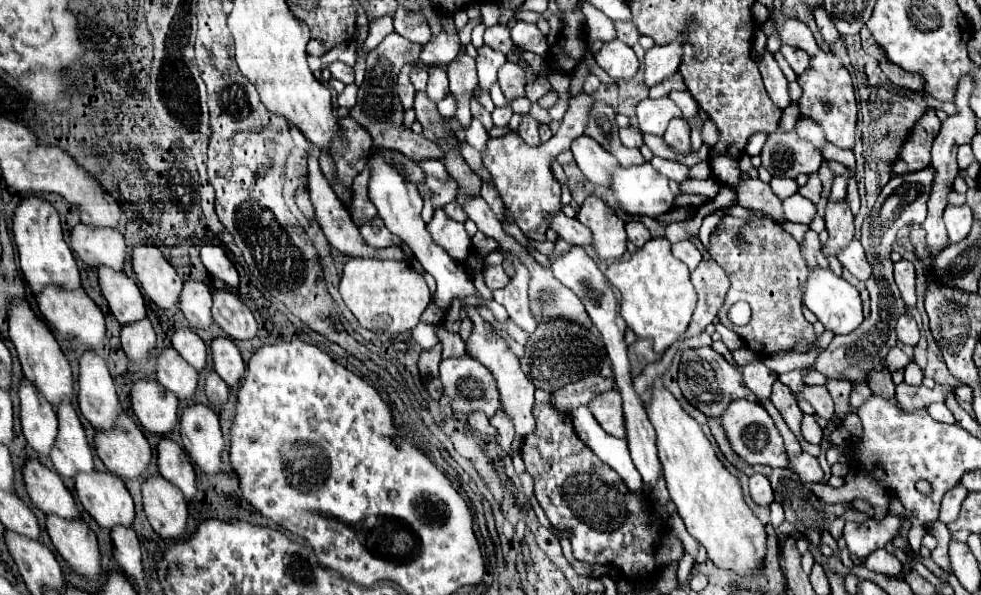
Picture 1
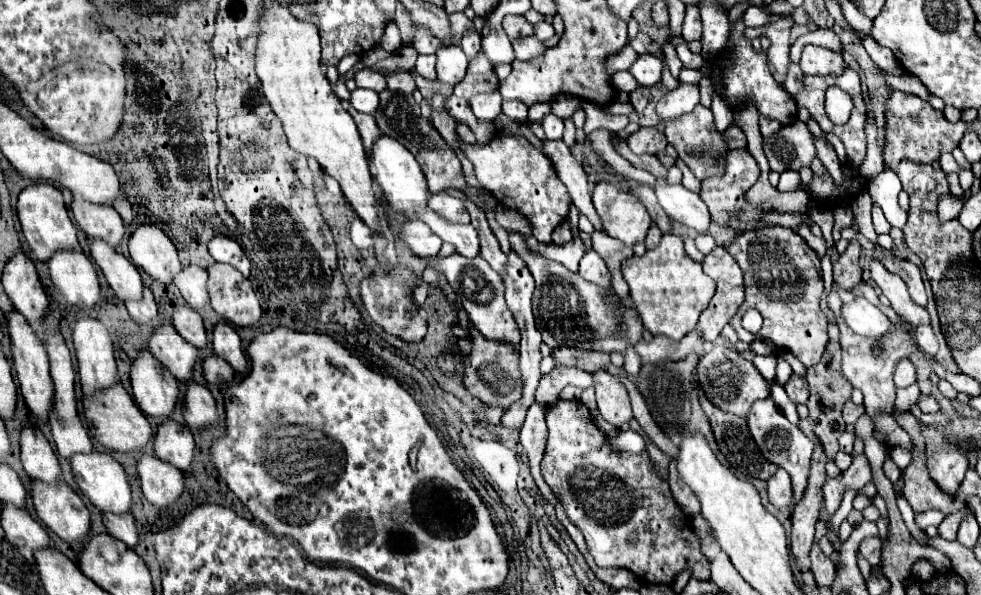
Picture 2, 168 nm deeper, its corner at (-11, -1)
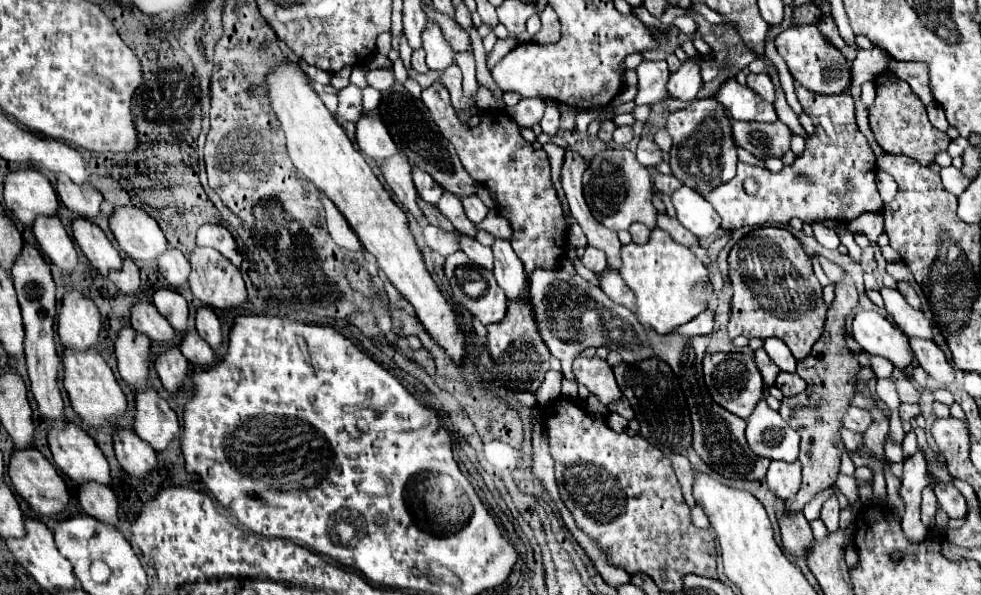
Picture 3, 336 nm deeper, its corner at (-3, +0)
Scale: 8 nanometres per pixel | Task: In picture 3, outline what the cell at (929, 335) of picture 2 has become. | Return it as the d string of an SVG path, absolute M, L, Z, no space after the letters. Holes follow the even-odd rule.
M910 339L910 343L912 343L912 351L914 351L920 367L930 377L934 377L944 387L954 383L954 367L948 363L944 351L934 341Z

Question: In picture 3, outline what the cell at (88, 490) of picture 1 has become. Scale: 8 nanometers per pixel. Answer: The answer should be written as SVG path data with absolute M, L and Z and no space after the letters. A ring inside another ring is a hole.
M66 421L64 427L48 429L48 445L56 467L62 469L74 483L98 481L110 483L108 461L94 439L78 425Z

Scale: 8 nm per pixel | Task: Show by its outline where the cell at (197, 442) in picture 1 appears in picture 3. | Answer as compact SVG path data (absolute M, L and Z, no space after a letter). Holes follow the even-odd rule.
M166 347L154 359L154 367L156 367L156 373L158 373L162 385L170 393L178 393L178 389L182 389L186 375L188 375L188 361L184 359L184 355L180 353L178 347Z

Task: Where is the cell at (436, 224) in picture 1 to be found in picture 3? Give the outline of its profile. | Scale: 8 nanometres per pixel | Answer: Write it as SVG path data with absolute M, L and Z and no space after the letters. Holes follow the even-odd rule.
M412 167L412 181L414 181L414 187L418 191L418 195L426 201L426 203L432 203L436 205L440 195L444 193L444 189L420 167Z

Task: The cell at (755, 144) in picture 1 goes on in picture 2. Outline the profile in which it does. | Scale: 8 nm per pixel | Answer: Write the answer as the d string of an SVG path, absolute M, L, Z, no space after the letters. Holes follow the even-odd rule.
M760 116L760 132L762 132L764 138L770 138L770 136L776 134L780 128L782 128L782 126L776 124L776 120L772 122L772 120L766 120L764 116Z

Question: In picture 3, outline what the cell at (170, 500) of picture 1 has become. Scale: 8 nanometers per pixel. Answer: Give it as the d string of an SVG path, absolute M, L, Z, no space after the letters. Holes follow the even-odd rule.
M118 427L112 433L112 441L116 459L126 473L144 479L144 475L156 467L156 451L134 431Z

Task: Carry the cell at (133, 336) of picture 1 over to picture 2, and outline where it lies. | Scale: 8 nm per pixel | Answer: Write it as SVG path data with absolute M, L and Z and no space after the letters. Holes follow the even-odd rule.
M144 288L144 300L140 300L140 302L128 302L126 308L128 308L132 320L134 320L136 324L140 324L140 326L142 326L142 324L150 324L152 320L158 318L156 302L154 302L152 292L150 292L148 288Z

